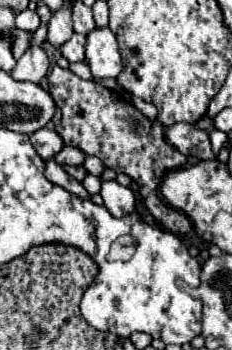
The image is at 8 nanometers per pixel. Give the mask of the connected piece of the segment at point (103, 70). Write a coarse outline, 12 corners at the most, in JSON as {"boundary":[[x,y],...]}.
{"boundary":[[114,32],[88,34],[86,60],[96,78],[116,78],[122,58]]}

